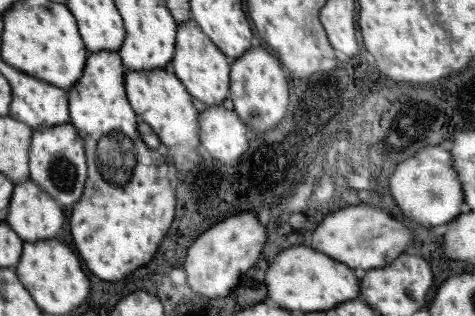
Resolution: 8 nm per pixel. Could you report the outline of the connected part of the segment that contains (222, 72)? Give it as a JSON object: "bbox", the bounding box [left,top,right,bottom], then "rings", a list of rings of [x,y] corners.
{"bbox":[168,18,230,106],"rings":[[[191,18],[176,25],[174,54],[168,68],[191,97],[200,100],[206,106],[220,105],[229,96],[230,61]]]}

